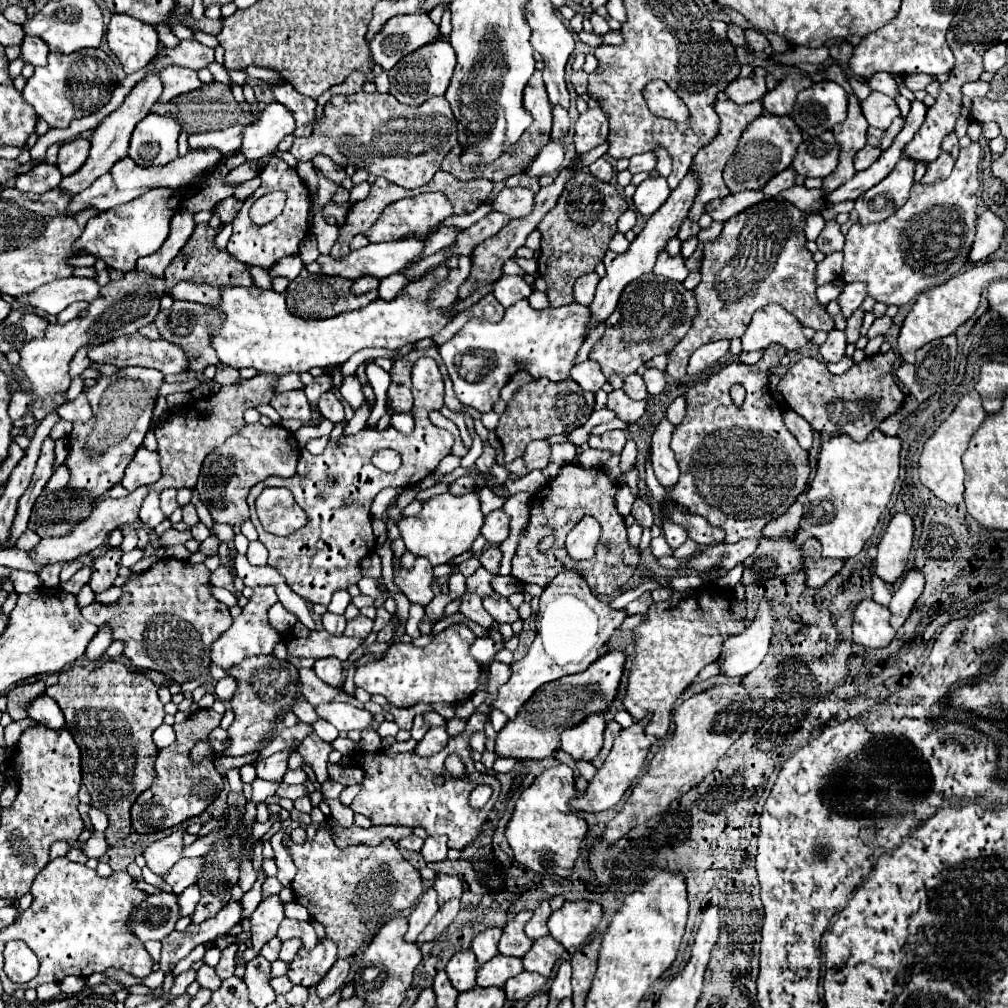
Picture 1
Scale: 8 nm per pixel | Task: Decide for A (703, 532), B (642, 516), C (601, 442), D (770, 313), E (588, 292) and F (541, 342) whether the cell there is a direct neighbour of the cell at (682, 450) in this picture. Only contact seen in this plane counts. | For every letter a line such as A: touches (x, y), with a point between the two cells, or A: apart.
A: touches (710, 523)
B: apart
C: apart
D: touches (778, 343)
E: apart
F: apart

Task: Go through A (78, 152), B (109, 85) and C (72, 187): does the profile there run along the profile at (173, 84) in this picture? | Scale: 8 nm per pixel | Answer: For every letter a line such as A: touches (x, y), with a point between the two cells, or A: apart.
A: apart
B: apart
C: touches (161, 84)

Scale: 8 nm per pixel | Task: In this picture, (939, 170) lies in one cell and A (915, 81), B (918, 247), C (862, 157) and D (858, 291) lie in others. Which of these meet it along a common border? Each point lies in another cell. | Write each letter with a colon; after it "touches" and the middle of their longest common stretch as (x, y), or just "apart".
A: apart
B: touches (942, 180)
C: apart
D: apart

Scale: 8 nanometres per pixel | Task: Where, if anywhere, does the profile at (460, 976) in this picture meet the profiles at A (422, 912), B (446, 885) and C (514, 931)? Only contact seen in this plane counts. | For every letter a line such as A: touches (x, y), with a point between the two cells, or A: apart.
A: apart
B: apart
C: apart

